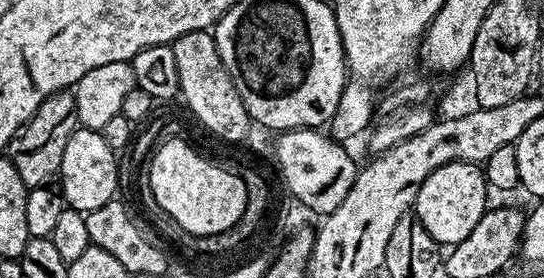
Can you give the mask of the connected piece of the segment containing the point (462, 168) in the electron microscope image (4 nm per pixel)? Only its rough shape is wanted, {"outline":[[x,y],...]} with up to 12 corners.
{"outline":[[478,164],[423,181],[415,214],[438,245],[463,241],[487,210]]}

